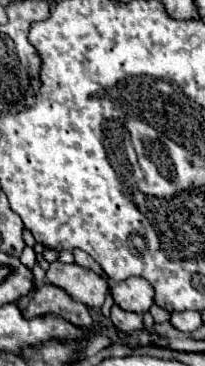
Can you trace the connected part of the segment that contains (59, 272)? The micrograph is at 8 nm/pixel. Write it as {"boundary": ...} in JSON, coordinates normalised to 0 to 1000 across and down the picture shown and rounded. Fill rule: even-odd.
{"boundary":[[[288,710],[249,716],[229,738],[229,765],[288,787],[307,787],[356,820],[405,825],[434,842],[493,842],[512,809],[532,803],[532,776],[512,760],[473,754],[454,738],[415,738],[405,727],[307,721]]]}

